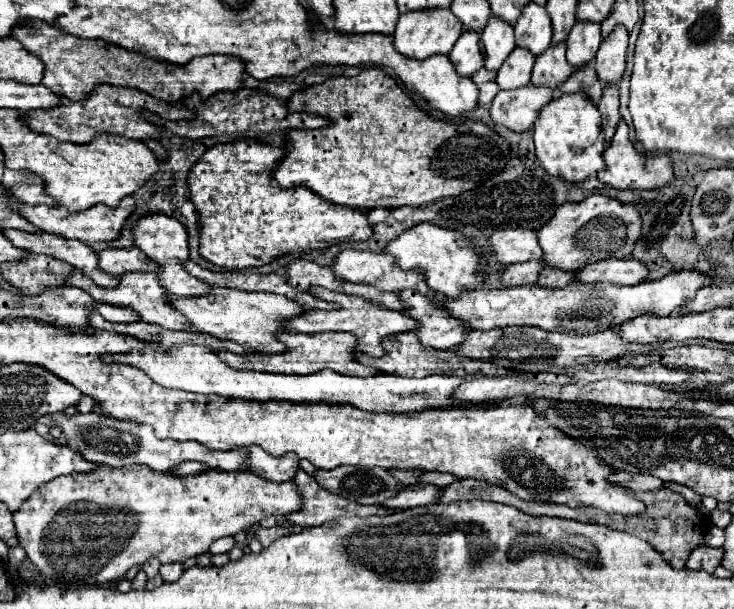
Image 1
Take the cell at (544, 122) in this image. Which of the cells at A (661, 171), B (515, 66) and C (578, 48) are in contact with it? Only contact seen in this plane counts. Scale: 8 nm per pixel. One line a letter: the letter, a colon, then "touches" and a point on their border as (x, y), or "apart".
A: touches (603, 161)
B: apart
C: apart

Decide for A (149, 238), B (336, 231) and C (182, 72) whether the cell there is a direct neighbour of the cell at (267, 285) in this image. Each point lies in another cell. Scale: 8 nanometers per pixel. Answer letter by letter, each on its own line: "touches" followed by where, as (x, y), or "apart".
A: touches (194, 275)
B: touches (242, 270)
C: apart

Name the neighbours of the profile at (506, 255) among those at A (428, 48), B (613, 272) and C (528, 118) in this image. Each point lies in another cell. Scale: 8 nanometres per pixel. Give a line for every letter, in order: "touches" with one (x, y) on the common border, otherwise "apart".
A: apart
B: apart
C: apart

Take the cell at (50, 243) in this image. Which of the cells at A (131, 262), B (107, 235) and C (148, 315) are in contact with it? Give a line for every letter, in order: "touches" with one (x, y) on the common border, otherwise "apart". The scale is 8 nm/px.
A: touches (102, 269)
B: touches (65, 237)
C: touches (95, 282)

